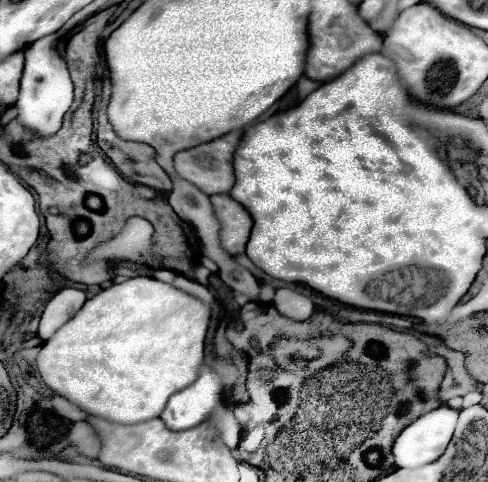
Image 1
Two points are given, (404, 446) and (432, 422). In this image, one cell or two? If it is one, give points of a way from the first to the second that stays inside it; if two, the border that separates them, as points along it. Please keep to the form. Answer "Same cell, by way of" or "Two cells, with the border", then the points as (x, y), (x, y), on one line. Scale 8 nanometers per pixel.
Same cell, by way of (417, 431)

